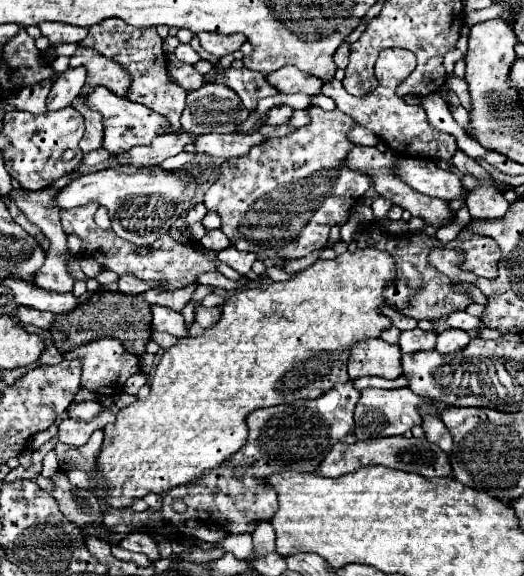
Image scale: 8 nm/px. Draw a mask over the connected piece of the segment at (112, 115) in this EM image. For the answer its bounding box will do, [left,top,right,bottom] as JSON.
[85,87,173,153]

